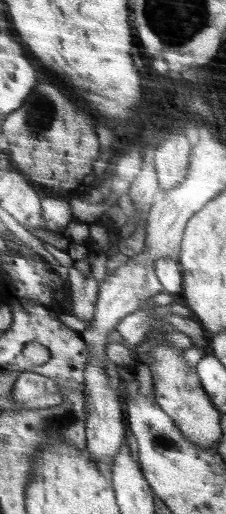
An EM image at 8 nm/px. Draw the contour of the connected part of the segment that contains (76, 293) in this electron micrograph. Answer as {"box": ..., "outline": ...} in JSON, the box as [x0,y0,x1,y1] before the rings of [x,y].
{"box":[68,261,102,321],"outline":[[[74,261],[70,268],[68,286],[76,316],[81,320],[93,321],[96,317],[102,284],[97,282],[97,278],[91,272],[89,275],[83,274],[77,261]]]}

